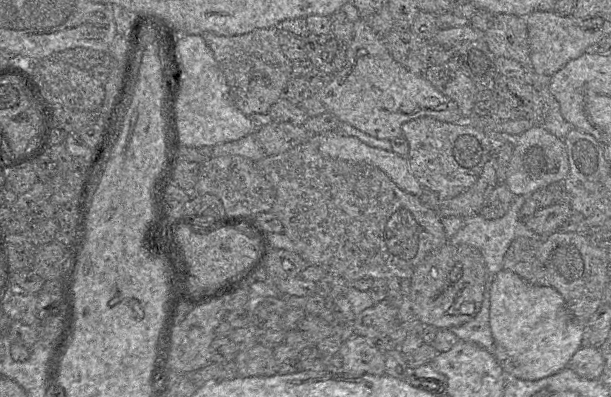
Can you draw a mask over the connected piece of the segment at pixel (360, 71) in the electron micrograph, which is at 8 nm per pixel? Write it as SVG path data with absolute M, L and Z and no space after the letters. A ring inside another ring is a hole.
M365 19L354 23L354 37L347 46L346 63L330 82L315 92L327 112L335 115L341 123L347 123L365 134L382 140L394 140L403 136L402 125L420 117L432 117L441 122L457 123L464 121L455 101L439 92L425 76L418 76L397 63Z

